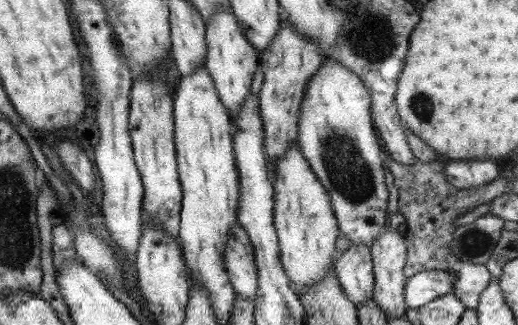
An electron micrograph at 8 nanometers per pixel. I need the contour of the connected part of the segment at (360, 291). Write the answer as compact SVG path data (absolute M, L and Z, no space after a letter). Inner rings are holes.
M353 243L347 252L335 259L334 272L341 289L355 307L373 297L375 278L370 249L362 243Z

